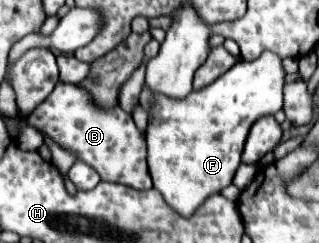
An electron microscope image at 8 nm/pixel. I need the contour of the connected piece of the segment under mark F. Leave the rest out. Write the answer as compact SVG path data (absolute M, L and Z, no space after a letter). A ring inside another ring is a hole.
M263 52L253 62L237 62L213 84L201 90L193 90L181 100L169 98L165 94L153 94L147 124L147 164L153 178L153 188L161 192L165 202L175 212L179 212L181 216L191 216L205 202L205 198L219 194L225 186L231 184L241 164L243 144L251 124L259 116L275 114L283 106L283 80L285 72L281 66L281 58L273 52Z

